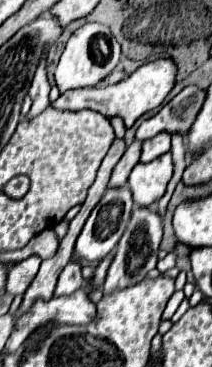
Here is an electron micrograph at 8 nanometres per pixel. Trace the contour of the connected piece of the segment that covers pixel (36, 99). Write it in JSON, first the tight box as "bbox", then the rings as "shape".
{"bbox":[25,59,51,119],"shape":[[[45,59],[41,61],[41,67],[35,71],[33,83],[29,87],[29,97],[33,101],[29,113],[25,115],[25,119],[33,119],[37,117],[41,111],[45,111],[49,107],[49,89],[51,85],[47,83],[47,75],[45,75]]]}

